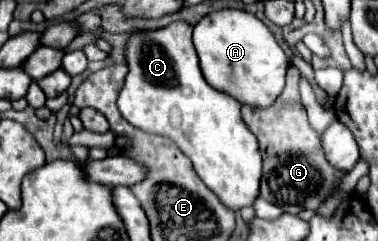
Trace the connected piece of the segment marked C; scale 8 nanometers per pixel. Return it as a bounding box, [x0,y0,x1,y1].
[117,22,261,212]

